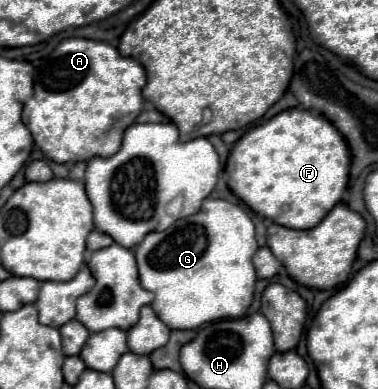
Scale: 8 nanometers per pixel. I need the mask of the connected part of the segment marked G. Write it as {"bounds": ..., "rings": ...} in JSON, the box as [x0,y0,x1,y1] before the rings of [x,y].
{"bounds":[133,197,257,329],"rings":[[[207,197],[199,213],[179,219],[163,233],[149,233],[133,251],[141,285],[155,293],[151,307],[157,317],[169,329],[197,329],[209,321],[245,315],[257,281],[253,267],[257,249],[249,215],[239,205]]]}

